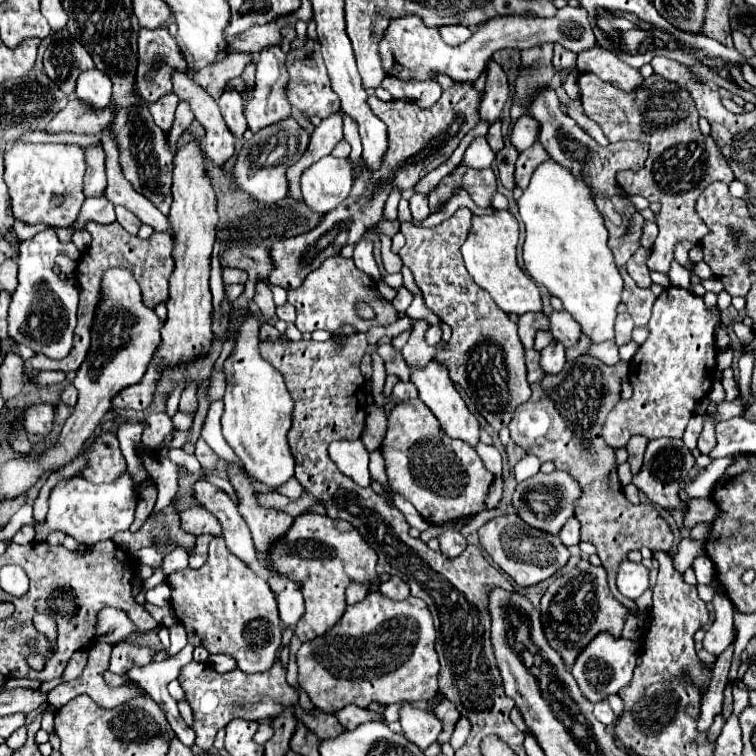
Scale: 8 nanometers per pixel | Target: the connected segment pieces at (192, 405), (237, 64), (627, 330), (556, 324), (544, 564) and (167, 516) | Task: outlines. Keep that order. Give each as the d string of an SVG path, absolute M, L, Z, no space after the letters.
M189 383L187 389L183 391L181 395L181 401L179 401L179 411L183 413L193 413L197 409L197 383Z
M231 53L227 55L223 61L215 63L215 65L207 65L203 69L197 69L193 73L195 77L195 83L203 85L203 89L207 89L207 93L217 99L219 93L223 91L223 87L235 79L235 77L241 77L243 69L249 65L249 63L255 63L257 61L257 55L253 53Z
M629 313L617 315L617 321L615 321L615 343L619 347L631 341L631 331L633 331L633 319L631 319L631 315Z
M553 311L547 315L549 319L549 333L553 333L553 337L557 341L561 341L565 347L571 347L577 343L579 339L579 323L573 321L573 317L567 311Z
M515 513L499 515L491 521L487 521L479 529L479 543L489 553L489 557L509 575L519 587L535 585L543 579L549 579L555 575L569 559L569 551L561 543L559 537L553 537L549 533L543 533L539 529L529 527L523 523Z
M171 501L163 511L149 515L149 519L139 531L135 533L125 531L113 537L113 541L125 551L139 551L141 547L149 547L153 543L165 543L169 540L177 546L184 547L189 555L193 553L196 537L181 529L175 501Z

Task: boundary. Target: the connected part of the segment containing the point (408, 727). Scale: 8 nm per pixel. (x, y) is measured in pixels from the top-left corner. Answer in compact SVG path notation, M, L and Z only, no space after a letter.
M401 703L399 723L403 727L403 735L409 741L415 741L419 749L427 749L431 743L435 743L443 731L443 725L439 725L433 711L421 711L411 703Z

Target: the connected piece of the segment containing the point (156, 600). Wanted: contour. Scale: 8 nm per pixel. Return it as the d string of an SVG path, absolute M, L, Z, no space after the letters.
M166 582L149 589L145 593L145 599L147 602L157 605L165 606L170 602L171 590Z

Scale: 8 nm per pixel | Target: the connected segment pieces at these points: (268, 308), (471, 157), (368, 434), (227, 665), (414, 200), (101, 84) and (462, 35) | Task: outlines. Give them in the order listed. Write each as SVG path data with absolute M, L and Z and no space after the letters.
M259 283L257 285L257 293L255 293L255 303L259 305L259 309L263 311L265 317L271 317L275 313L275 303L273 303L273 295L269 291L267 283Z
M479 137L467 147L467 151L465 151L465 155L463 155L459 165L473 167L473 169L485 169L485 167L491 167L493 159L495 159L495 153L487 145L485 137Z
M371 405L367 409L367 423L365 423L365 431L361 435L361 439L369 451L379 449L379 445L383 443L383 437L385 437L385 429L387 429L385 411Z
M209 655L207 663L211 667L215 667L217 671L231 671L231 669L235 669L235 661L229 655Z
M415 193L409 199L409 207L411 207L411 215L415 221L425 221L429 217L429 205L427 205L427 197Z
M97 69L85 71L77 79L75 97L87 103L93 111L103 111L111 105L111 81L107 79L107 75L99 73Z
M443 25L443 29L439 29L443 41L447 45L461 45L463 41L467 41L471 37L471 29L463 27L463 25Z

